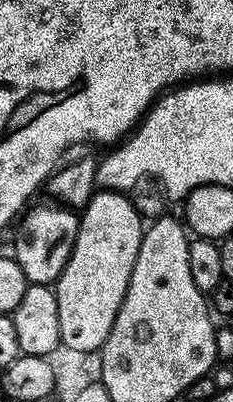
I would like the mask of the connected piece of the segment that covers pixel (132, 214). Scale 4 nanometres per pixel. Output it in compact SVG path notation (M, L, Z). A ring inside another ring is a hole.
M99 190L81 209L73 254L53 285L61 321L60 344L76 350L102 349L109 330L113 330L117 310L121 310L125 290L129 290L129 278L137 262L137 250L141 250L144 231L145 220L130 195Z

